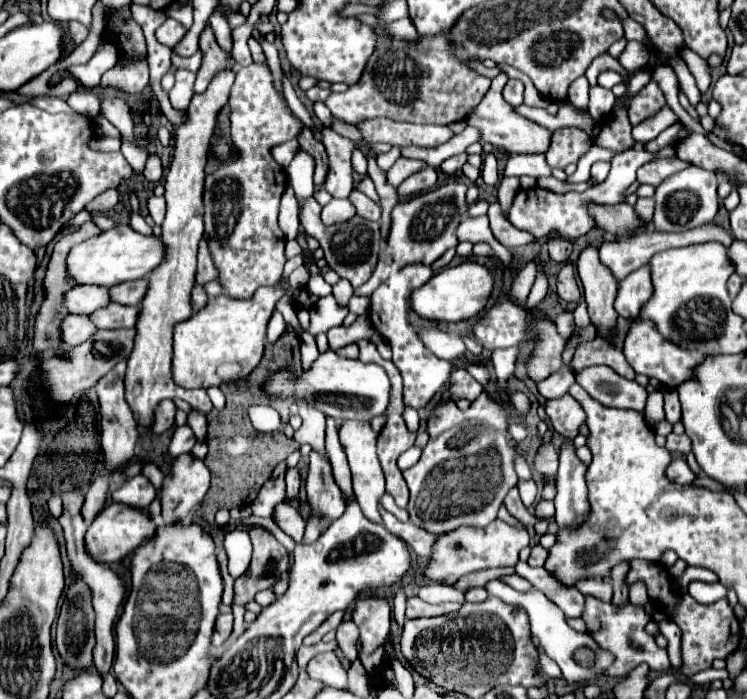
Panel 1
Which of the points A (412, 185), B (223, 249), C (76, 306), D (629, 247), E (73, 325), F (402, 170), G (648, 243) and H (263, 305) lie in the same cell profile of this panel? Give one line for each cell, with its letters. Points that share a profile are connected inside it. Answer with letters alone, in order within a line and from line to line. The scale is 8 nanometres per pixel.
A
B
C
D G
E
F
H

